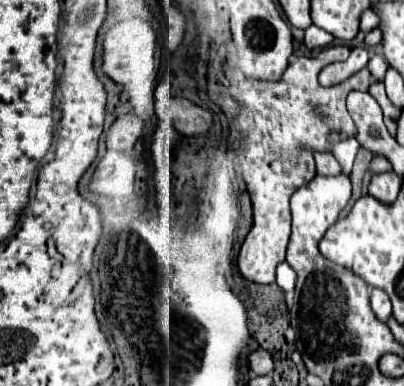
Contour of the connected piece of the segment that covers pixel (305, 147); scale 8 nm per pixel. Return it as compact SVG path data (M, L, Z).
M347 45L325 47L315 57L299 57L285 69L279 81L247 79L237 93L237 99L251 109L255 119L255 129L245 143L245 161L241 165L247 191L253 201L253 227L245 237L237 259L241 275L253 283L275 283L275 269L285 261L287 241L291 237L289 199L299 187L317 175L311 149L331 153L333 145L329 143L329 135L333 131L349 137L357 135L357 127L349 117L345 99L353 89L369 89L369 69L365 67L357 71L353 77L333 87L323 87L317 81L317 75L325 65L347 59L349 53L351 49Z

